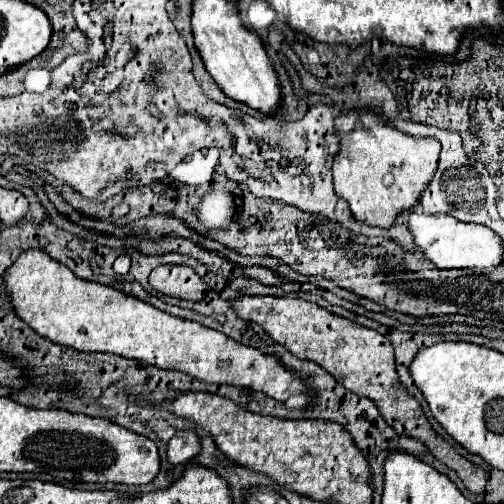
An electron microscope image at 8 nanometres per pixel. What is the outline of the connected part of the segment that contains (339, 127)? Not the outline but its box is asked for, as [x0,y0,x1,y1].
[332,108,440,226]

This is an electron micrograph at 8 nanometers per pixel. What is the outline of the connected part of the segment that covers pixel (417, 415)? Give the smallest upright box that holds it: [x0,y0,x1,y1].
[232,294,486,494]

